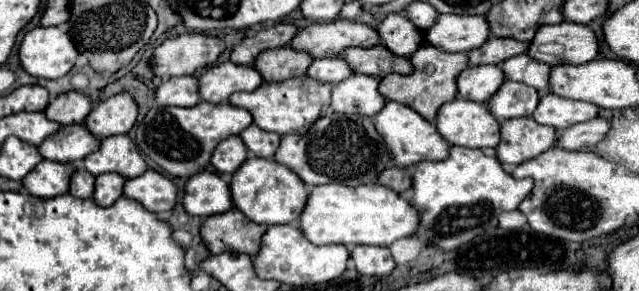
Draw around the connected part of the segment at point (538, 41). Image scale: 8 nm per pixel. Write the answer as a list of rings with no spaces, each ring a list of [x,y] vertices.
[[[561,22],[555,26],[541,26],[527,50],[527,54],[533,60],[545,62],[545,64],[585,64],[591,62],[597,56],[597,38],[595,34],[581,24],[575,22]]]

